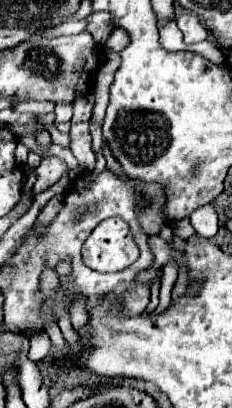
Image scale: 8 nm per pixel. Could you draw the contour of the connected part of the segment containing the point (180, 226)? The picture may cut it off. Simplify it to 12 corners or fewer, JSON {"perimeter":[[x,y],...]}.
{"perimeter":[[189,218],[169,226],[173,233],[187,241],[195,233]]}

